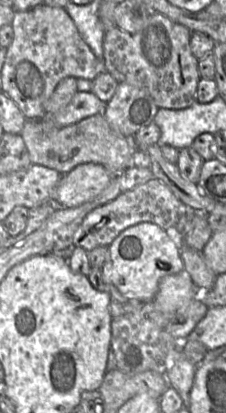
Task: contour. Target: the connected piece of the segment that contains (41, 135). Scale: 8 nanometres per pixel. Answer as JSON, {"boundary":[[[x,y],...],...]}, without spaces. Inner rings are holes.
{"boundary":[[[102,113],[89,116],[76,124],[65,127],[54,125],[44,115],[41,119],[27,119],[21,131],[21,137],[28,150],[30,161],[34,165],[41,165],[56,170],[60,174],[66,174],[80,164],[100,164],[111,174],[119,174],[132,166],[135,147],[129,145],[129,139],[114,131]]]}

